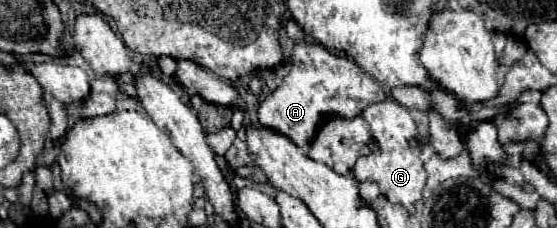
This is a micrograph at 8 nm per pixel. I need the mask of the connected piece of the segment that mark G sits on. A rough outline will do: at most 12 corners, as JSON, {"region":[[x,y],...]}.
{"region":[[386,98],[360,114],[374,150],[352,168],[394,204],[422,198],[426,170],[408,108]]}

